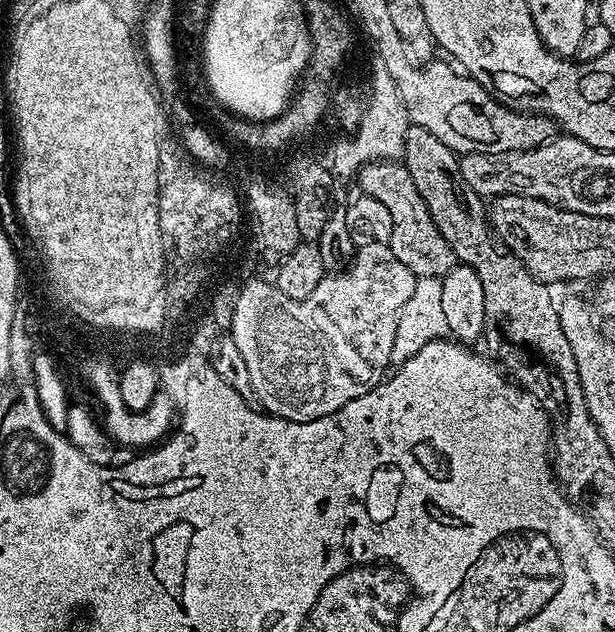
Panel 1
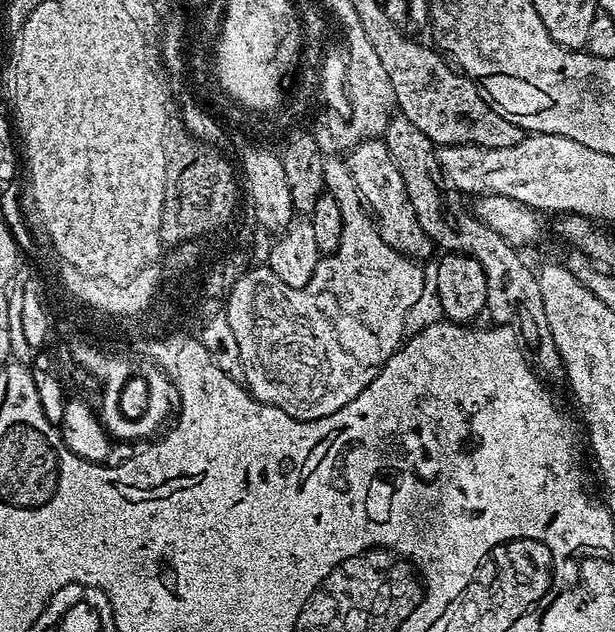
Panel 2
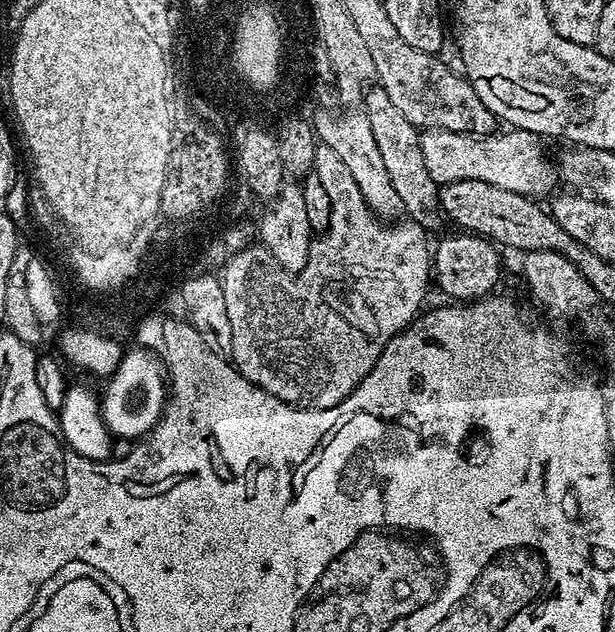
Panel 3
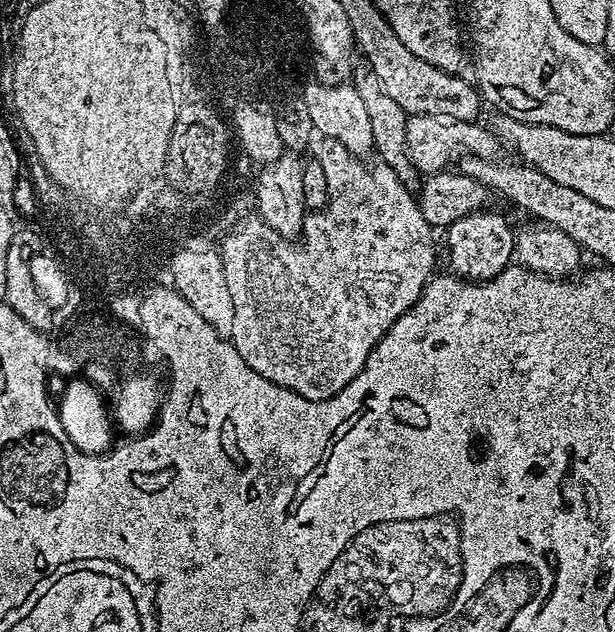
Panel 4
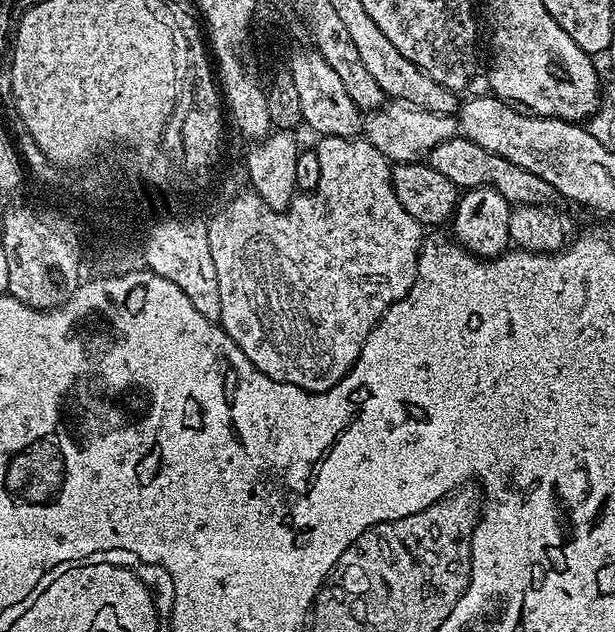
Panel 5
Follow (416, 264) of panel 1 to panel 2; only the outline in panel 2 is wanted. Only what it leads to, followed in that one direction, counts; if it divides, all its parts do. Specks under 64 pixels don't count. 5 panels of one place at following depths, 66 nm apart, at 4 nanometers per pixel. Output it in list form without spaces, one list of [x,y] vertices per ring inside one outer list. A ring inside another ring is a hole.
[[[366,139],[358,142],[347,153],[346,163],[351,177],[354,178],[356,192],[359,193],[361,201],[372,211],[382,240],[392,249],[413,259],[429,259],[428,256],[434,252],[433,242],[431,237],[422,230],[417,215],[414,214],[414,208],[406,196],[402,174],[390,158],[383,139]]]

